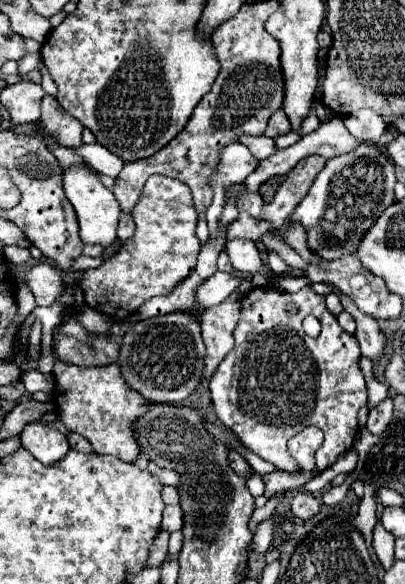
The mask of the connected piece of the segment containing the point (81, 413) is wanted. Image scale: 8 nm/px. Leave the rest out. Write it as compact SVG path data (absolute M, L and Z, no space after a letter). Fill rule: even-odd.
M52 345L52 357L54 357L54 377L56 377L56 407L62 423L68 431L76 431L84 435L96 453L108 453L122 461L132 463L140 449L132 437L132 421L140 413L144 413L144 397L138 397L124 385L124 379L120 375L120 369L112 365L104 367L80 367L66 363L58 357L54 345Z

